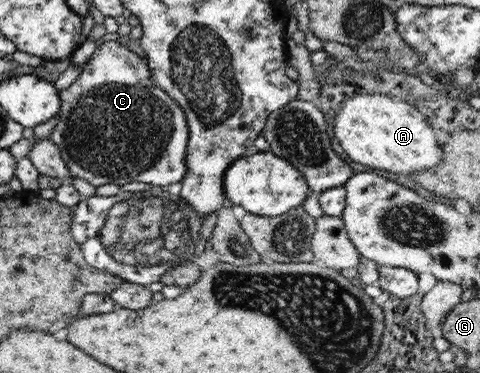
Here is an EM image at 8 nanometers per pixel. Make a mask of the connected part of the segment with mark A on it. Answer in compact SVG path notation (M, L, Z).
M378 93L372 95L354 94L340 104L338 114L335 114L333 120L333 133L342 151L352 161L366 165L366 167L384 169L384 171L396 173L396 175L411 177L412 173L426 171L442 162L442 149L438 147L434 130L424 115L405 101L396 100L387 95L378 95Z

